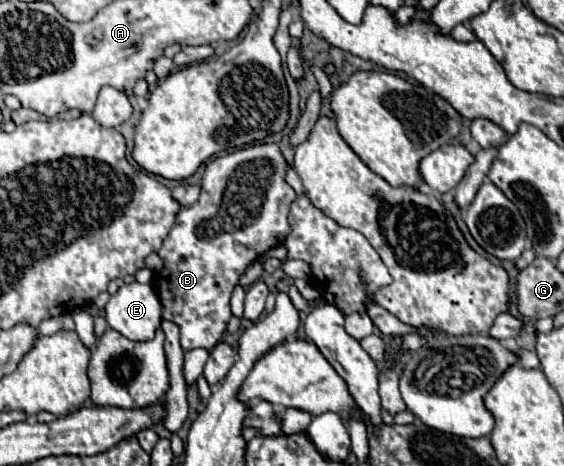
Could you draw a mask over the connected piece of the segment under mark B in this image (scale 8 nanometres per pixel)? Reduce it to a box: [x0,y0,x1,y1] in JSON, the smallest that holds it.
[153,143,297,351]

